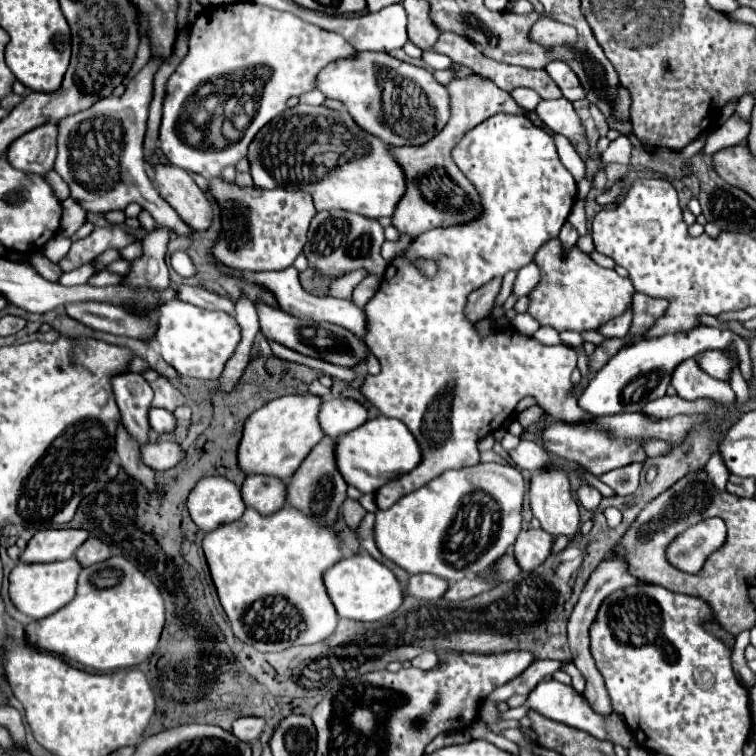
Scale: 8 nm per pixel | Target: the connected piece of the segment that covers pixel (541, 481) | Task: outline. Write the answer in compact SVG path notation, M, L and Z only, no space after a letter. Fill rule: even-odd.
M544 471L532 477L530 507L542 529L552 537L576 537L580 525L578 503L562 471Z

